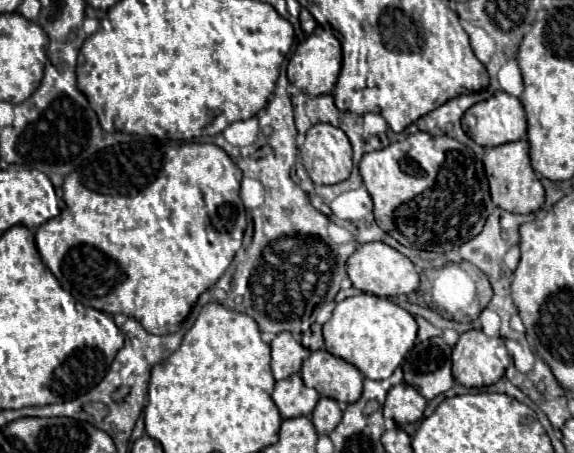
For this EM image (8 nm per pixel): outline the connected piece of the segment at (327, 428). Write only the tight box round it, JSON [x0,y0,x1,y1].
[312,398,342,434]

